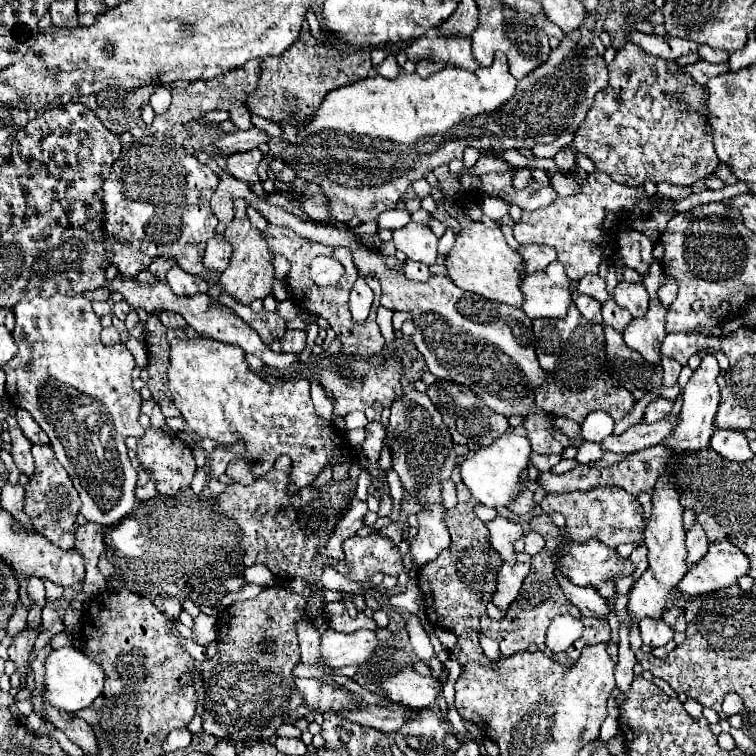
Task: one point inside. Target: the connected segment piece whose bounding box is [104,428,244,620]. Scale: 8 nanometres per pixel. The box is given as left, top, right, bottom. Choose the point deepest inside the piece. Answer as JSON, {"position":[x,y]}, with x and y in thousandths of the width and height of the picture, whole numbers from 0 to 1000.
{"position":[231,724]}

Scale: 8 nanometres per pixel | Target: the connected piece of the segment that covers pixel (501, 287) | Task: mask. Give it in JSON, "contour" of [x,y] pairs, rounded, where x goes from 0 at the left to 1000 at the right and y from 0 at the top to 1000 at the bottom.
{"contour":[[[622,294],[603,310],[603,320],[590,339],[590,357],[606,381],[688,407],[693,397],[688,389],[688,347],[688,336],[669,323],[661,302],[643,302],[635,294]]]}

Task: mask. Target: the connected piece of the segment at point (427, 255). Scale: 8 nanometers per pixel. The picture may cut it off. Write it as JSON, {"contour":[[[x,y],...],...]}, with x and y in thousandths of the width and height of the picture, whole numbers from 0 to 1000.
{"contour":[[[542,294],[540,299],[519,307],[519,320],[524,331],[534,333],[537,341],[571,349],[577,347],[577,323],[579,315],[571,310],[571,304],[563,296]]]}

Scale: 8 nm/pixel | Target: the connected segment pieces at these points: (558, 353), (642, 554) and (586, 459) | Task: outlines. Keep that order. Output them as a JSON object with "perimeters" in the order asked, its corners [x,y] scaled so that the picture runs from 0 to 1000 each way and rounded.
{"perimeters":[[[[757,402],[751,415],[738,423],[706,423],[709,468],[714,484],[725,495],[725,508],[709,516],[709,534],[730,550],[749,550],[770,561],[783,542],[804,542],[812,556],[825,553],[836,537],[839,524],[828,513],[815,511],[804,500],[804,479],[799,476],[799,437],[796,429],[778,426]]],[[[844,722],[836,733],[833,733],[833,743],[839,746],[839,757],[836,757],[836,765],[839,767],[844,767],[852,757],[854,757],[854,751],[857,751],[857,728],[854,728],[854,722]]],[[[775,585],[772,590],[767,590],[765,601],[762,601],[762,611],[765,614],[780,614],[780,611],[788,611],[799,603],[799,598],[794,595],[794,590],[788,585]]]]}

